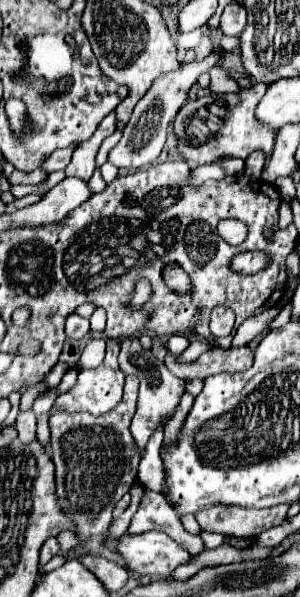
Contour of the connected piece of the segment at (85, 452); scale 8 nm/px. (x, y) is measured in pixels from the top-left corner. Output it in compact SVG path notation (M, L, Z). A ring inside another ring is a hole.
M127 376L119 406L115 406L107 414L97 418L87 412L51 414L49 418L51 458L57 468L59 502L63 502L63 510L67 510L67 516L79 526L77 536L85 540L71 552L73 558L75 554L77 558L83 558L85 554L103 554L125 568L123 558L116 551L107 550L103 546L103 534L109 530L113 506L121 500L123 494L129 492L129 488L137 480L141 452L135 440L129 436L129 424L137 404L137 390L139 378Z

